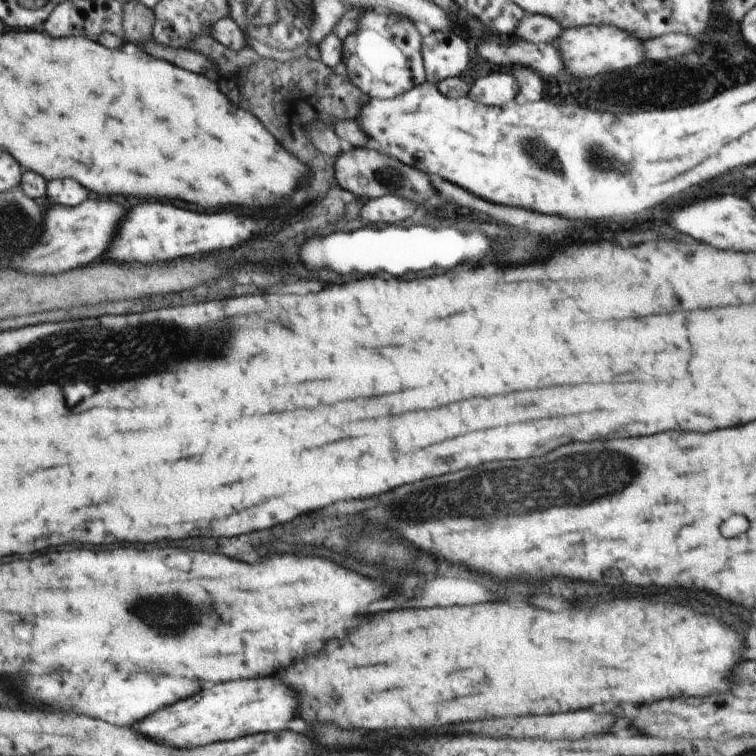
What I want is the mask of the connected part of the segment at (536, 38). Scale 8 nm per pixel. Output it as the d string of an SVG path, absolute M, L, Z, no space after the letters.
M526 13L515 30L515 37L534 44L555 44L562 31L561 26L552 18Z

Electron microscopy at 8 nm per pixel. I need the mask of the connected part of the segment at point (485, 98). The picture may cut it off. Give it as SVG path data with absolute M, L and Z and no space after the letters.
M509 69L506 72L492 72L486 78L474 82L468 97L485 106L502 106L514 100L518 83Z

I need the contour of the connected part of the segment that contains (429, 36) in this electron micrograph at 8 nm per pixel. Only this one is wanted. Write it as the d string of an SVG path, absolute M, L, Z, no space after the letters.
M424 31L421 54L425 67L426 79L429 83L437 85L442 80L460 77L460 74L468 68L470 64L470 49L472 42L470 39L460 38L453 31Z

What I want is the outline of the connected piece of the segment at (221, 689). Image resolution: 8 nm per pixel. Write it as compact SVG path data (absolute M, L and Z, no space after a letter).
M268 676L214 684L212 688L200 690L196 698L184 698L184 702L176 702L176 706L168 706L168 710L160 710L160 714L152 714L152 718L136 722L136 728L148 734L148 738L156 738L156 742L168 742L168 746L176 748L194 748L218 740L234 740L248 734L282 730L288 720L294 718L294 712L294 690L284 686L278 678Z

